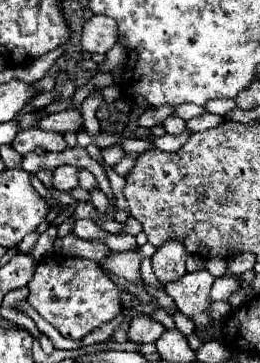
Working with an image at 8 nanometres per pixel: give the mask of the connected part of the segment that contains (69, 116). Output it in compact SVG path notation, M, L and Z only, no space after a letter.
M68 109L43 117L37 122L37 128L56 133L75 132L84 124L78 110Z

